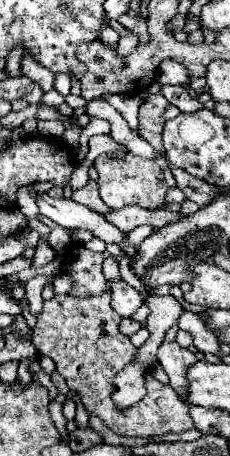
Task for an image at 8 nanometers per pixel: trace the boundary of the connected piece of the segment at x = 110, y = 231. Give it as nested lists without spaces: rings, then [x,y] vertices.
[[[40,193],[36,201],[40,213],[64,229],[88,229],[104,243],[114,243],[118,247],[122,247],[126,239],[126,233],[106,221],[106,217],[86,209],[72,199],[52,199],[48,193]]]

